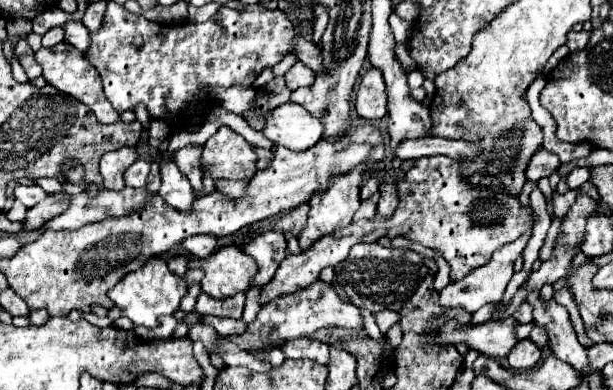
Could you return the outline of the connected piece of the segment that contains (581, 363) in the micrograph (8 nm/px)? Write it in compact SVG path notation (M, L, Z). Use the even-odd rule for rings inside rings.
M533 293L533 297L529 297L529 303L533 305L535 323L543 325L549 331L551 351L561 361L567 361L577 371L581 371L587 365L587 349L577 341L567 309L557 305L553 299L547 303L541 301L539 293Z

